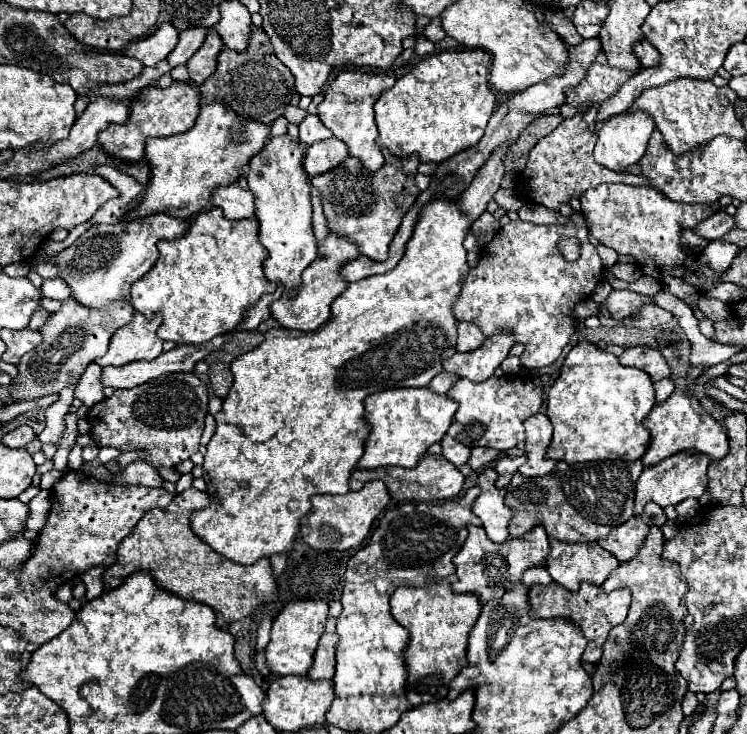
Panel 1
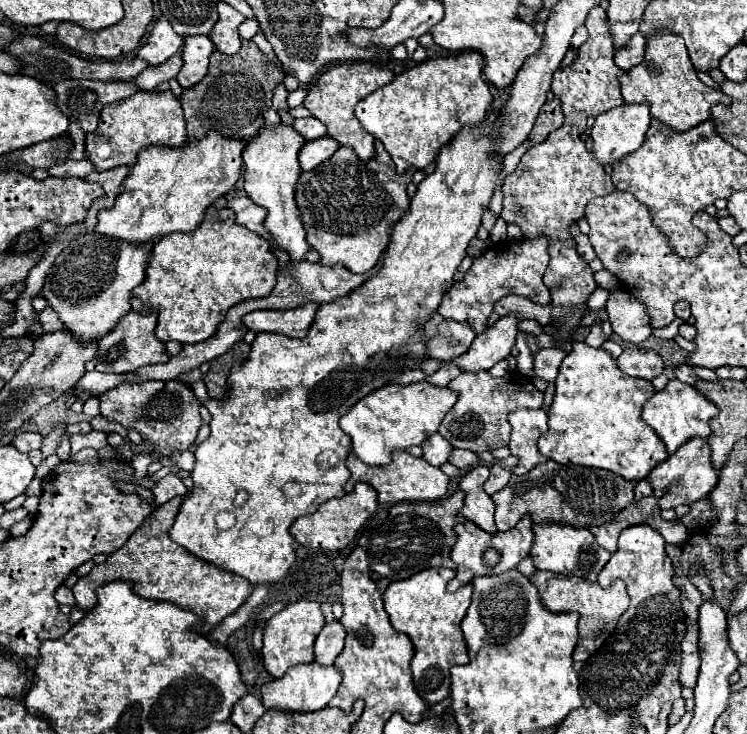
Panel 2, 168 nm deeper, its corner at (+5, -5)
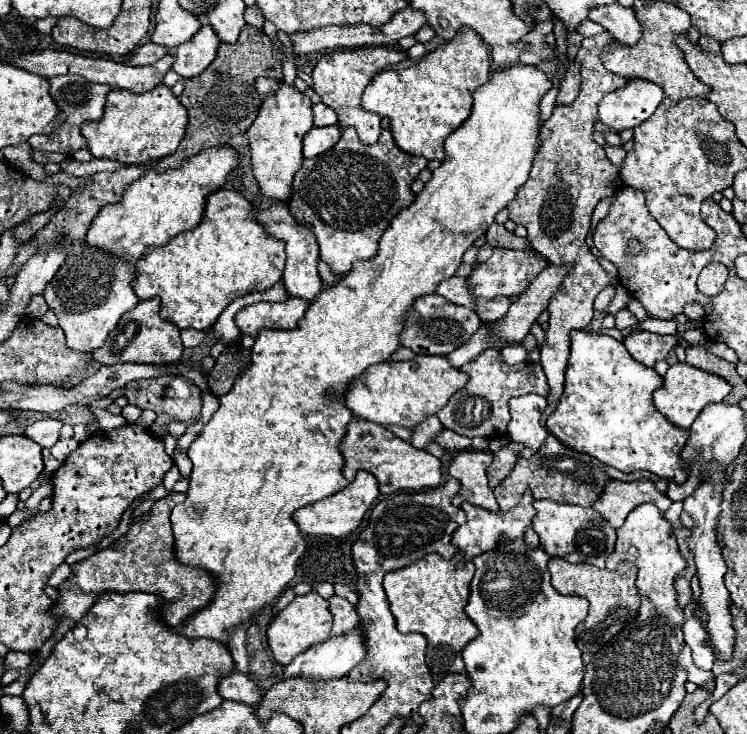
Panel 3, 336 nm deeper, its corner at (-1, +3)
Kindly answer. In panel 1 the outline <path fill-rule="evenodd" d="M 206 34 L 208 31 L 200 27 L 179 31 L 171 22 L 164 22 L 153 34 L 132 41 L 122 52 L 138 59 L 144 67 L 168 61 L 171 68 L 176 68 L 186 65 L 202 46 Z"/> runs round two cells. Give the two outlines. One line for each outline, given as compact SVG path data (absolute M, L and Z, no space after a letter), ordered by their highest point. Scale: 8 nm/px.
M164 22L153 34L132 41L122 52L138 59L144 67L153 67L158 62L167 61L170 52L178 44L178 39L179 30L171 22Z
M193 28L179 31L178 44L170 52L167 61L171 68L186 65L186 62L192 58L192 55L202 46L204 38L208 31L202 28Z

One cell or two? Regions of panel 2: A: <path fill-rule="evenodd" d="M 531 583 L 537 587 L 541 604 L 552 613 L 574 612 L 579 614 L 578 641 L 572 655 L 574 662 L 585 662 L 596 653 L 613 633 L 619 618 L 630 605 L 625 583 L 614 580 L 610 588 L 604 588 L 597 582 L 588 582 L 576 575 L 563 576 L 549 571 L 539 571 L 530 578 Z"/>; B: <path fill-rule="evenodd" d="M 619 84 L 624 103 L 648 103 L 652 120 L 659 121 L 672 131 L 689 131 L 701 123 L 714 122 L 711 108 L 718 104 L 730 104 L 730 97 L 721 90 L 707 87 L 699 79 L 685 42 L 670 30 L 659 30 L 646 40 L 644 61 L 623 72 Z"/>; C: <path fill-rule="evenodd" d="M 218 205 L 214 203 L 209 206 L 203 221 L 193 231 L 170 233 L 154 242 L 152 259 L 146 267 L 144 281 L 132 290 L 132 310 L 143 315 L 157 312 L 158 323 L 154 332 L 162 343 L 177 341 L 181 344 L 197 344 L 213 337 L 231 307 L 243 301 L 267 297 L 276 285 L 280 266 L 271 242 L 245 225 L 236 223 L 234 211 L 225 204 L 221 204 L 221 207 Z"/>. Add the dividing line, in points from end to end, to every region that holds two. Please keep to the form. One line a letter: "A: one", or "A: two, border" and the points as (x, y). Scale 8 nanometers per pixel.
A: one
B: one
C: one

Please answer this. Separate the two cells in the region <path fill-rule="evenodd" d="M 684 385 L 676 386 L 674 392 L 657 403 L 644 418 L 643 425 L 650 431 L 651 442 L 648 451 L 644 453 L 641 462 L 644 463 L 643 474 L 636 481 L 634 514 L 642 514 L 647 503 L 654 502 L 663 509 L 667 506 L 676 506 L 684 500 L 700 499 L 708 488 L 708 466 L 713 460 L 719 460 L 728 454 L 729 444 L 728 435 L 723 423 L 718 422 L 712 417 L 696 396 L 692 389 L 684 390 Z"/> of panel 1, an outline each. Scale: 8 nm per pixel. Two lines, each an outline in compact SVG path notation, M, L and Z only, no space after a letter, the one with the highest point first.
M676 386L674 392L666 400L657 403L643 420L644 427L651 435L648 451L641 459L645 467L654 466L682 451L708 454L713 460L719 460L728 454L727 429L702 407L702 403L694 396L692 389L684 390L684 387L686 386Z
M682 451L654 466L646 466L643 474L636 481L634 514L642 514L644 507L650 502L654 502L664 509L667 506L676 506L688 498L700 499L708 488L707 471L711 462L713 459L708 454Z

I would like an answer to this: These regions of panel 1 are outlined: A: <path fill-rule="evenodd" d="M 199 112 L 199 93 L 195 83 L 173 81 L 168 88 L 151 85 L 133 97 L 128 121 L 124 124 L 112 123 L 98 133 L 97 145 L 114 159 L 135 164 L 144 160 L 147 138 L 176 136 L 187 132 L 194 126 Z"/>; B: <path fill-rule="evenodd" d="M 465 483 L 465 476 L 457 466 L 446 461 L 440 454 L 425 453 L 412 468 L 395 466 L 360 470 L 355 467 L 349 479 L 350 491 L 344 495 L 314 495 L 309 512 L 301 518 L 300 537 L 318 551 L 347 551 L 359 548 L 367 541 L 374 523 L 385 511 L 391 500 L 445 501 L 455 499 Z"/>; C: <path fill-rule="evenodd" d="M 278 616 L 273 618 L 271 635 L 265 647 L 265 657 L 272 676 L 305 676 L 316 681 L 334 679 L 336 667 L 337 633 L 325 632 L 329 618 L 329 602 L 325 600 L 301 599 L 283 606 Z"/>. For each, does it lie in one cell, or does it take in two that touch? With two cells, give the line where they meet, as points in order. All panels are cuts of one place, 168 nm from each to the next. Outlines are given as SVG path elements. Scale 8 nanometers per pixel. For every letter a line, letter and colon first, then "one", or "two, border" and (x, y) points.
A: one
B: two, border (350, 491), (359, 489), (371, 479), (379, 479), (392, 499)
C: two, border (324, 631), (317, 641), (307, 674)

